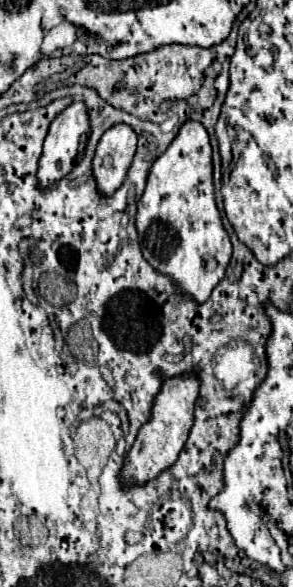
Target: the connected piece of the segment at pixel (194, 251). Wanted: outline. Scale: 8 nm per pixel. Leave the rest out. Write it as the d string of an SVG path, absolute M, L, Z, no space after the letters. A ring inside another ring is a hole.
M187 120L167 150L153 162L145 192L137 202L135 224L145 260L171 276L197 302L207 300L225 274L231 258L231 242L215 204L211 144L201 122Z

